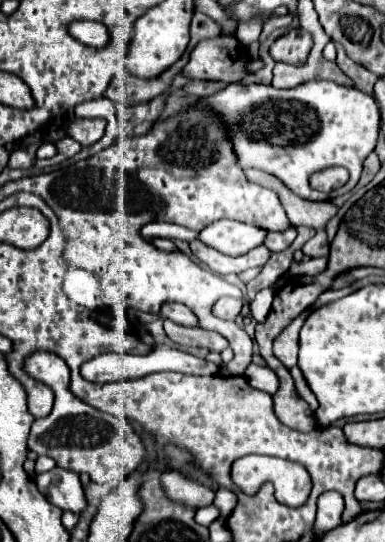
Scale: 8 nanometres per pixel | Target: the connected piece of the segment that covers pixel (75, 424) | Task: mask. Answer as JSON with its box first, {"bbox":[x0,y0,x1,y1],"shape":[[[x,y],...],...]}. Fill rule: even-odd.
{"bbox":[25,353,145,483],"shape":[[[33,353],[31,359],[25,361],[25,371],[49,385],[55,393],[53,411],[43,417],[35,419],[31,433],[29,433],[29,449],[37,455],[47,455],[57,461],[59,467],[71,469],[75,473],[89,473],[91,481],[95,483],[109,483],[121,481],[129,473],[133,473],[141,461],[145,459],[145,443],[133,431],[131,425],[121,425],[109,413],[103,413],[79,397],[75,397],[69,389],[69,367],[65,361],[51,353]]]}

